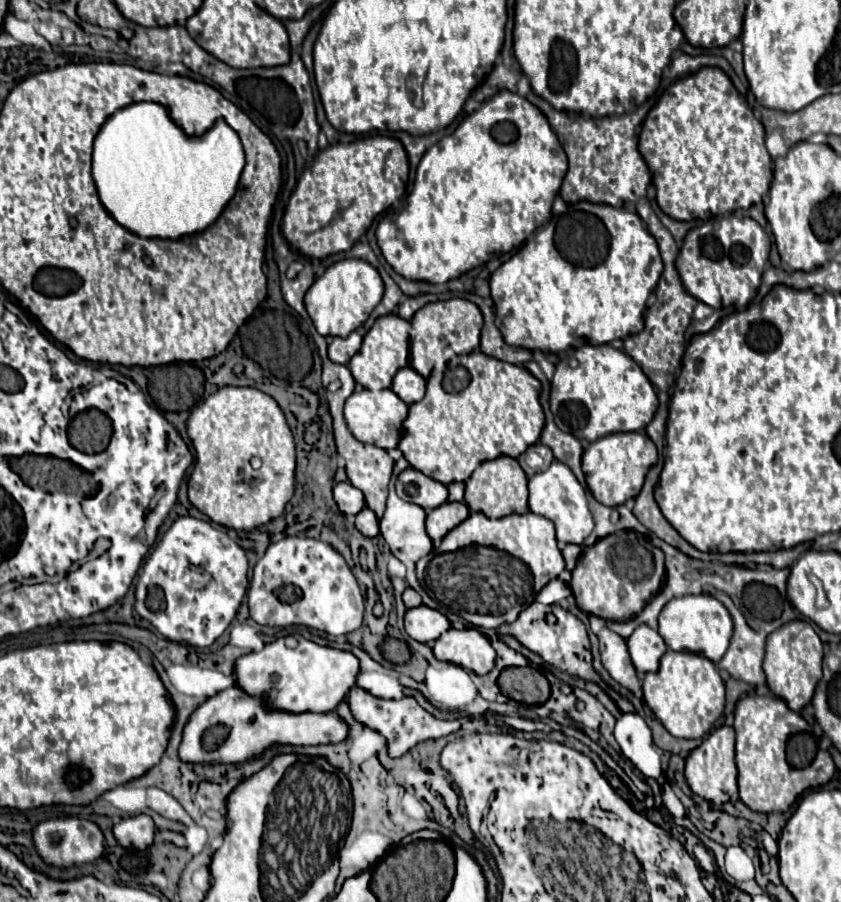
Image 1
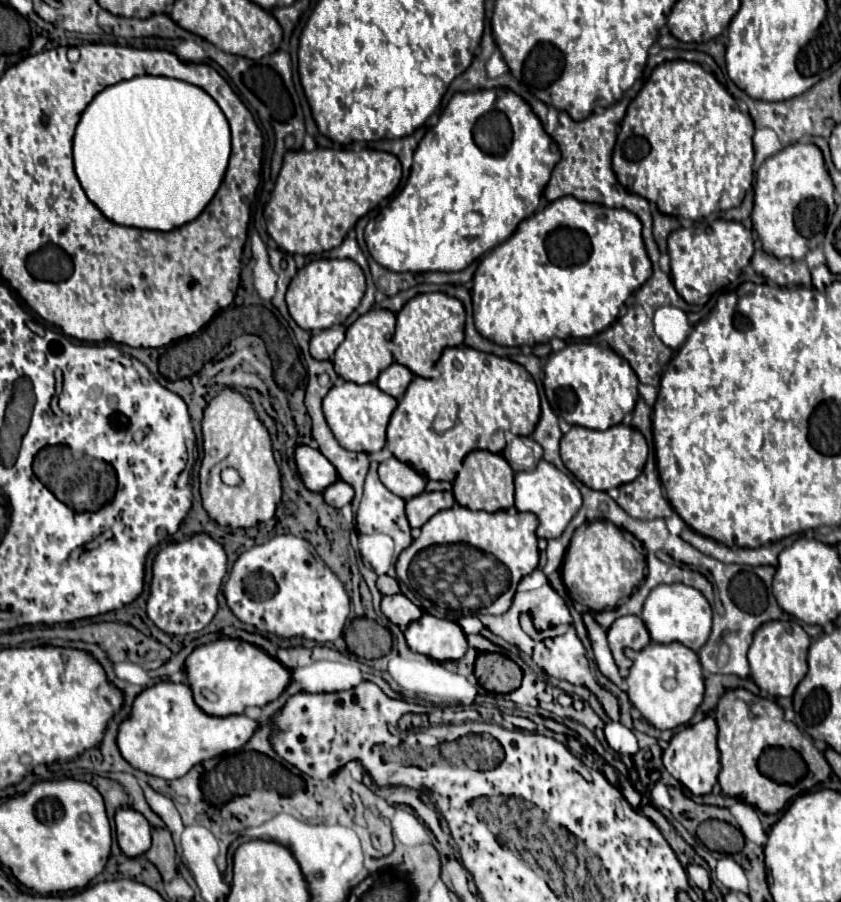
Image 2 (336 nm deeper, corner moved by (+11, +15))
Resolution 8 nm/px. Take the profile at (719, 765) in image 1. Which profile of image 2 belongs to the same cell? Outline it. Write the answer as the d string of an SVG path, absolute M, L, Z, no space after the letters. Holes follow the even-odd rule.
M706 716L698 724L686 726L684 730L676 732L674 738L670 740L670 746L662 752L662 764L664 768L682 784L686 786L694 796L708 794L718 778L720 772L720 756L718 756L718 746L716 746L716 734L718 726L712 716Z

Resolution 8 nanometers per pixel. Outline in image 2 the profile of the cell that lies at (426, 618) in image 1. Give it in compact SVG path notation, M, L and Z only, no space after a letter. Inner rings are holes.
M392 594L392 596L382 596L382 614L400 626L402 630L412 622L422 616L422 610L414 606L404 594Z

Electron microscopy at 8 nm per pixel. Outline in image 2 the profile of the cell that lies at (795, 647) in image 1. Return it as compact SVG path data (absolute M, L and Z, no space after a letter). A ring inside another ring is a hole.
M772 620L768 624L762 624L754 632L754 642L748 650L752 680L756 682L758 688L770 692L772 696L792 696L796 686L808 672L808 664L806 664L808 648L810 648L810 636L794 620L786 620L786 622Z

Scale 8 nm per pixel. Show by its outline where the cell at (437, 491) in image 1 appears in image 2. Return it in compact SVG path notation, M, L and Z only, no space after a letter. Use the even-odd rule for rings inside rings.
M394 456L384 460L378 466L378 474L380 474L382 484L404 500L410 500L410 498L422 494L426 488L426 480L414 468L396 460Z

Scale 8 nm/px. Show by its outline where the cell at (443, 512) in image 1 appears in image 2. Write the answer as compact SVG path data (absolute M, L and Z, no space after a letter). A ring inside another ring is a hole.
M422 492L420 496L414 496L406 500L406 516L412 528L420 528L426 524L436 512L452 508L454 506L452 492Z

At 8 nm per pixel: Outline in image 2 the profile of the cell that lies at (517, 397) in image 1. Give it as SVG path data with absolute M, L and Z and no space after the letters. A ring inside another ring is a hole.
M468 346L446 348L442 358L432 370L432 378L416 376L406 394L400 398L396 410L392 412L386 430L386 448L404 464L412 466L416 472L428 480L448 480L452 482L462 466L462 460L472 450L488 450L500 454L506 446L504 434L512 432L516 436L530 436L540 418L538 388L524 366L486 354Z

